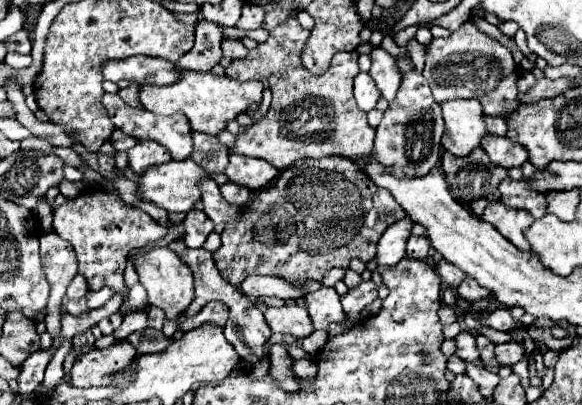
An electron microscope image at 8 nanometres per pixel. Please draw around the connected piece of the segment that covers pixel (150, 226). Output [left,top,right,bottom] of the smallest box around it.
[54,189,168,299]

